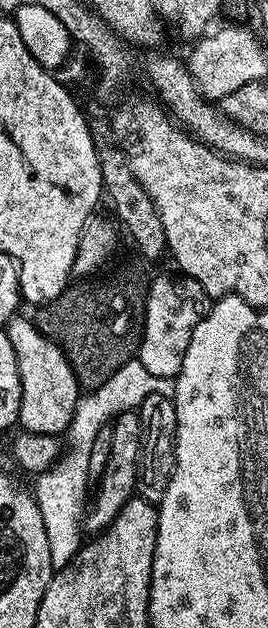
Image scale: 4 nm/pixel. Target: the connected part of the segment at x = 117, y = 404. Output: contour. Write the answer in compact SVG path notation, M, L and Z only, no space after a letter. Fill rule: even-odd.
M138 360L124 364L100 388L83 393L79 397L74 415L70 421L69 430L64 434L64 453L55 461L48 470L43 470L37 475L35 486L32 486L34 501L40 508L40 516L44 520L44 532L48 536L50 559L56 568L61 568L73 562L78 557L78 551L84 545L84 503L88 498L86 484L91 481L88 470L89 456L91 455L92 442L96 439L97 432L106 426L115 416L126 410L137 411L148 396L174 397L174 378L161 378L152 376L144 364Z

